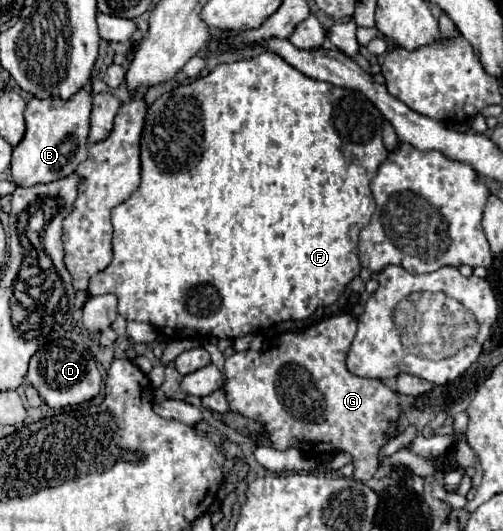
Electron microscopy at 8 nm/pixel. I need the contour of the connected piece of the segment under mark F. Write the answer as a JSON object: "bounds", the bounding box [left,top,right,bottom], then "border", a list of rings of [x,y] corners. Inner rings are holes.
{"bounds":[88,53,388,339],"border":[[[260,53],[246,61],[218,65],[210,75],[164,93],[150,105],[142,131],[142,183],[126,201],[112,209],[112,261],[90,279],[88,293],[114,293],[118,297],[118,313],[124,319],[150,323],[170,339],[206,335],[238,339],[262,333],[288,319],[308,319],[318,307],[334,305],[360,273],[358,235],[374,213],[370,179],[388,155],[382,145],[382,121],[382,113],[360,91],[340,89],[336,85],[310,79],[276,53]]]}

